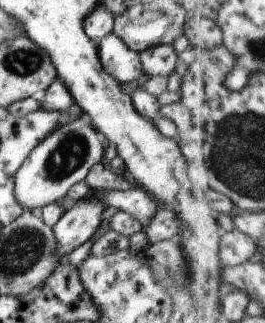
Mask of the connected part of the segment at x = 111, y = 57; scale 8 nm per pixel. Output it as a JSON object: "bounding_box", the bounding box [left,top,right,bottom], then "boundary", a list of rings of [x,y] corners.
{"bounding_box":[97,32,145,84],"boundary":[[[113,32],[97,43],[97,54],[107,74],[111,74],[119,84],[142,82],[145,72],[140,53],[129,50]]]}

